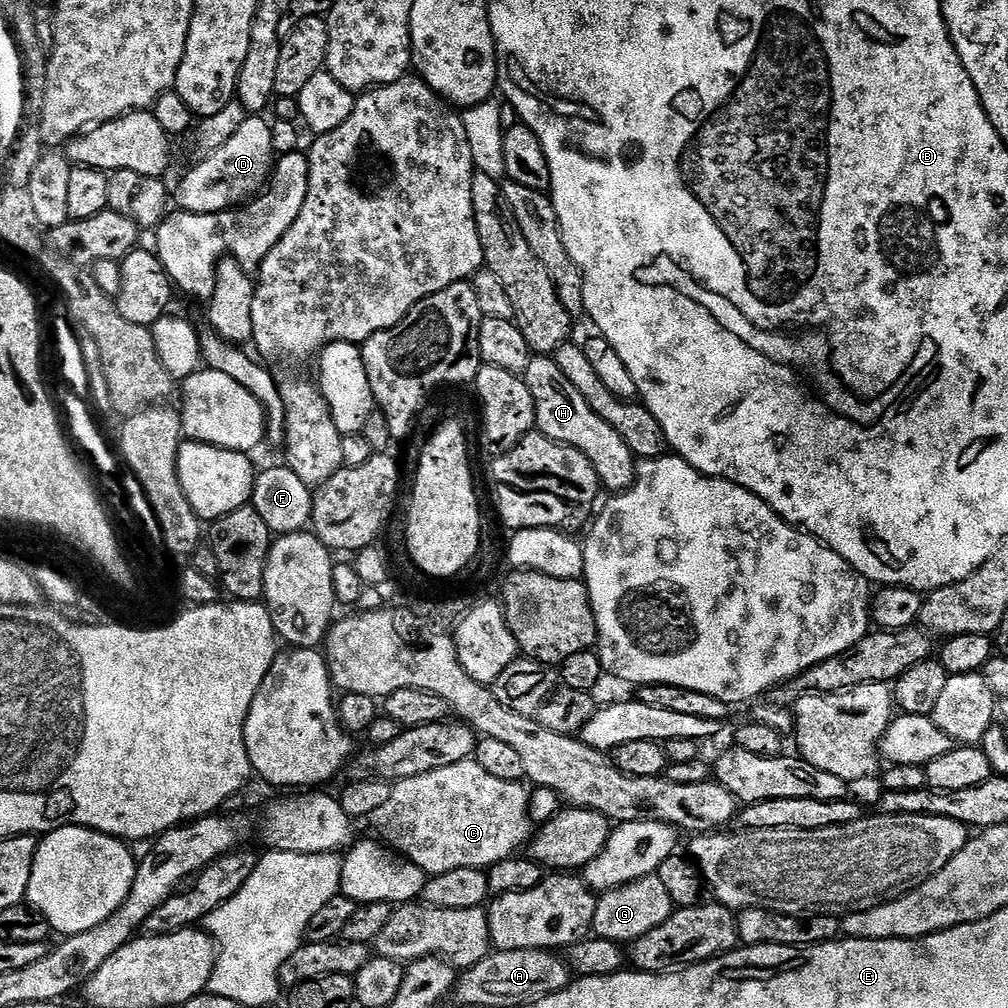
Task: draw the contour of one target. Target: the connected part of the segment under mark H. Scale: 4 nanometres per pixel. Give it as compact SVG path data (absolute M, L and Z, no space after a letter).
M533 355L522 378L534 402L538 431L560 444L586 454L586 458L590 458L590 466L594 466L598 474L601 485L607 491L609 488L609 493L619 494L630 488L636 480L638 458L632 453L630 446L622 442L622 434L618 434L614 426L602 422L602 418L598 418L594 410L590 410L586 398L582 398L582 394L578 394L578 390L570 386L566 374L558 370L555 359L552 356Z

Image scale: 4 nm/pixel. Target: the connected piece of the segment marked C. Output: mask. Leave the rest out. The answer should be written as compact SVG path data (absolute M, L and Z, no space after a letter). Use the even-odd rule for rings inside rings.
M469 758L462 762L454 762L454 766L442 766L442 770L430 770L430 774L418 774L418 778L406 778L398 780L392 784L392 793L390 798L386 798L383 806L378 806L378 810L374 810L374 814L370 817L370 824L377 832L375 835L393 852L399 854L403 859L414 862L414 866L418 866L429 877L438 874L446 874L450 870L462 870L463 868L483 868L485 870L500 864L503 860L513 859L517 855L516 852L520 847L529 843L530 837L534 832L534 823L529 816L529 789L524 789L525 785L520 782L506 782L502 778L494 778L494 774L486 774L486 770L482 770L482 766L478 766L475 758Z

